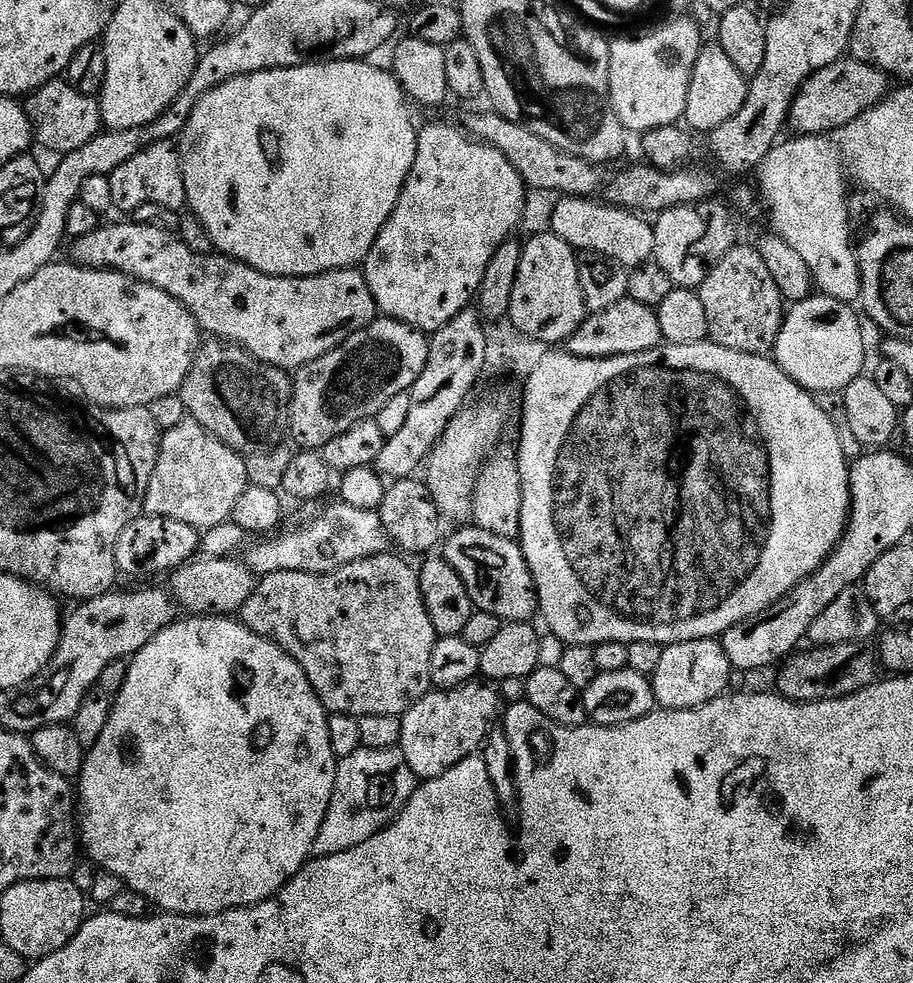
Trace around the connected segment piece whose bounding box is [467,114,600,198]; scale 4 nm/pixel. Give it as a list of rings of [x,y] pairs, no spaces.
[[[499,114],[492,116],[480,116],[477,120],[472,120],[468,124],[467,131],[471,133],[477,141],[489,144],[492,148],[497,148],[500,153],[518,170],[518,174],[523,178],[525,185],[536,192],[557,192],[560,198],[592,198],[600,188],[600,176],[595,167],[587,160],[566,154],[550,142],[538,138],[530,130],[510,122],[506,117]]]

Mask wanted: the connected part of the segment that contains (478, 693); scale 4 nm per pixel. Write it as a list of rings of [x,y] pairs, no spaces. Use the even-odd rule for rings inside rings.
[[[473,682],[451,690],[429,691],[428,695],[399,717],[398,750],[406,758],[410,770],[421,781],[438,778],[458,762],[469,759],[475,753],[472,751],[487,738],[492,723],[495,720],[497,723],[502,700],[495,687],[480,683]]]

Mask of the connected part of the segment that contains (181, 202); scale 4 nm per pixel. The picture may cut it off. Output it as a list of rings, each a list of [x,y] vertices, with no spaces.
[[[172,142],[152,144],[130,162],[122,162],[118,170],[114,170],[108,177],[110,190],[114,193],[113,209],[120,212],[136,212],[147,204],[153,204],[156,208],[165,208],[168,212],[176,212],[187,205],[186,186],[182,178],[182,166],[180,165],[180,153],[177,145]]]

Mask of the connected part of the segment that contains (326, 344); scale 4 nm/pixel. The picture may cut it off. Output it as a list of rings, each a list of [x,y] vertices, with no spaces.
[[[108,224],[105,228],[96,228],[93,232],[88,232],[85,236],[80,236],[72,244],[71,259],[79,264],[82,268],[99,268],[101,270],[111,270],[113,272],[123,272],[124,275],[139,280],[142,284],[153,284],[158,290],[162,290],[166,294],[170,294],[179,304],[186,306],[186,310],[190,310],[190,314],[195,318],[196,323],[200,325],[205,333],[213,332],[213,337],[219,338],[221,341],[227,342],[235,347],[244,349],[248,355],[255,360],[261,360],[263,364],[269,364],[275,368],[283,368],[285,370],[295,370],[306,366],[310,362],[314,362],[318,358],[322,358],[330,350],[334,350],[338,345],[344,344],[354,334],[358,334],[364,327],[377,319],[378,309],[374,298],[370,294],[370,286],[366,282],[363,271],[356,268],[343,268],[334,272],[327,272],[318,276],[303,276],[302,278],[286,278],[285,276],[267,276],[258,270],[254,270],[250,266],[240,264],[236,260],[231,260],[228,256],[213,254],[203,256],[202,254],[194,254],[189,250],[183,241],[175,235],[167,236],[160,228],[155,228],[152,224]]]

